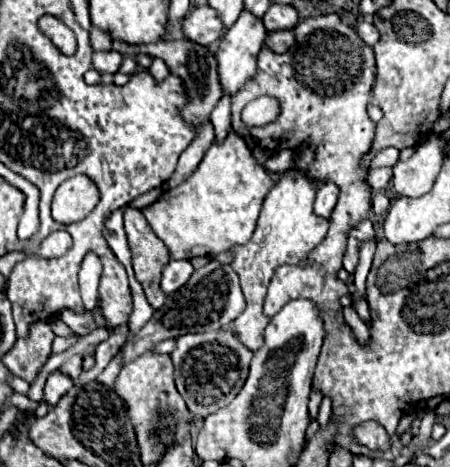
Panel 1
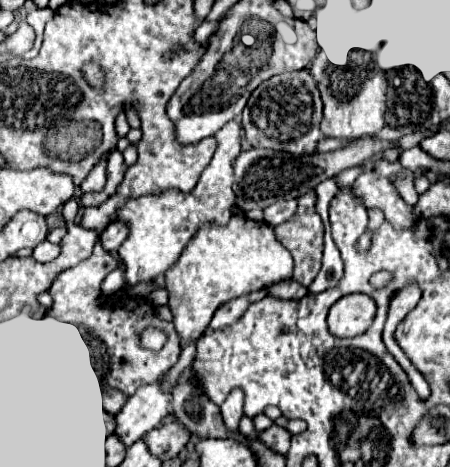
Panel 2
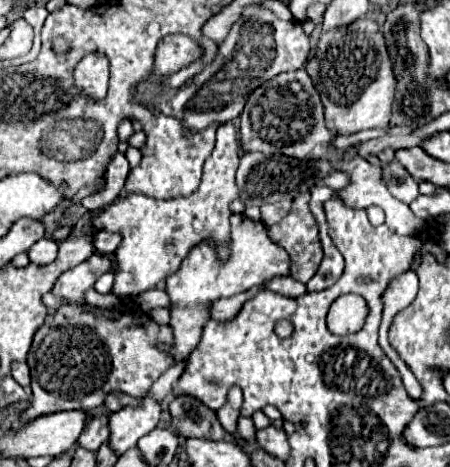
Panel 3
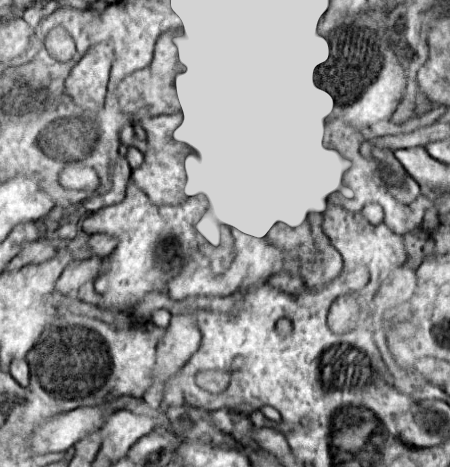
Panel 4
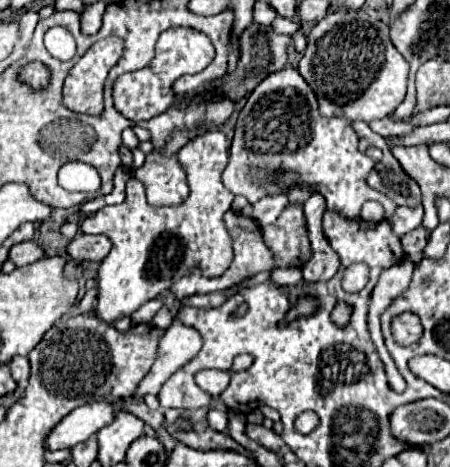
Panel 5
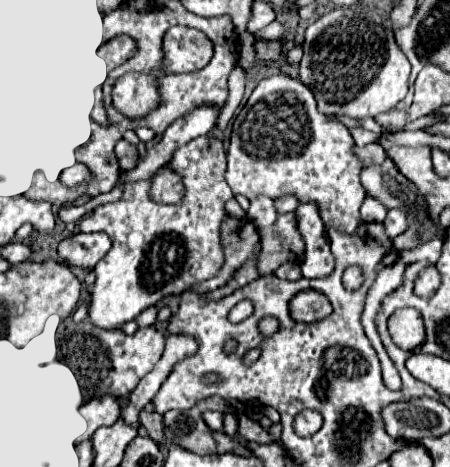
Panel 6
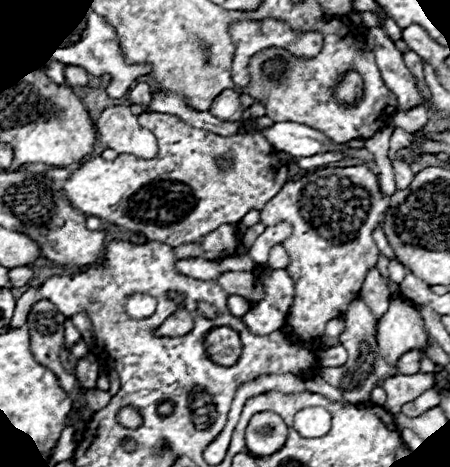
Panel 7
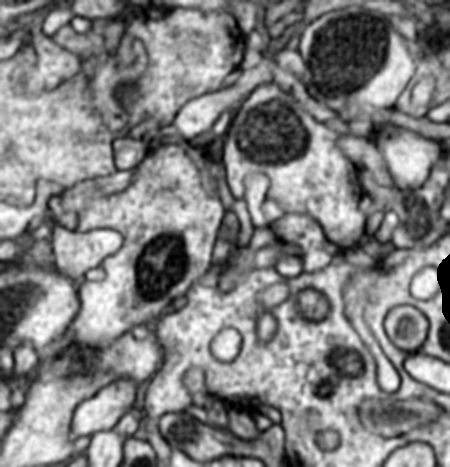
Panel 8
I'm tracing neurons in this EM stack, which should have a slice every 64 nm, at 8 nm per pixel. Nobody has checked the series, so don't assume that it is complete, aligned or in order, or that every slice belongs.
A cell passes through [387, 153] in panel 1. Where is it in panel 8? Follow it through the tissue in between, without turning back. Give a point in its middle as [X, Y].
[5, 251]

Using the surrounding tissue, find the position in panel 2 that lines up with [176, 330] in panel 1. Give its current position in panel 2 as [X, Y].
[303, 159]

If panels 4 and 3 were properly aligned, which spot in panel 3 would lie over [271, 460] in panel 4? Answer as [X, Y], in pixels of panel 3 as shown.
[271, 460]

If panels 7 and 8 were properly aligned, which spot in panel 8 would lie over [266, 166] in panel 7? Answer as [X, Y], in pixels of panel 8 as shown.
[198, 159]

